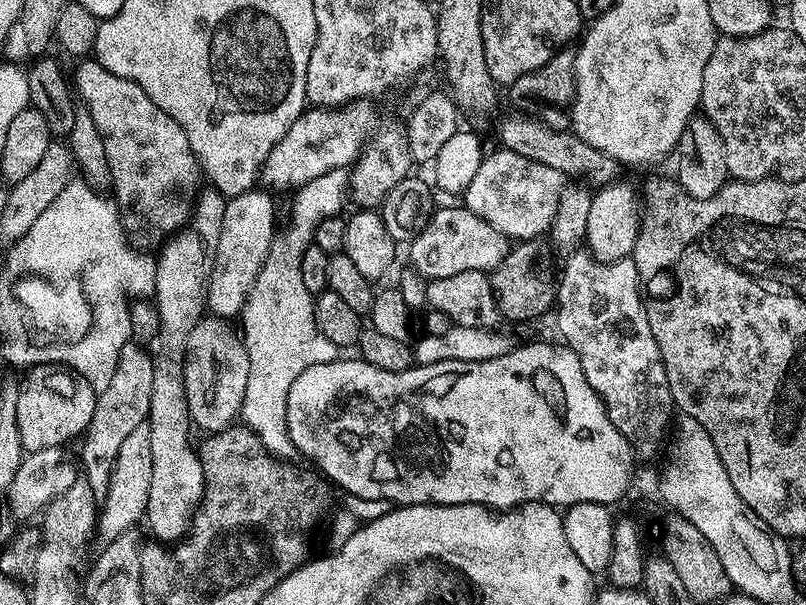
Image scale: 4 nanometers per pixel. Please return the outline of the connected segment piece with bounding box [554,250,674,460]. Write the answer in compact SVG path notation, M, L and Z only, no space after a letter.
M576 250L567 257L568 265L561 271L558 276L558 287L556 290L556 302L554 305L554 313L556 312L556 328L561 332L563 343L572 349L572 353L582 362L582 370L586 374L586 382L590 382L590 386L594 386L594 390L600 395L600 401L606 406L606 414L610 418L610 422L614 422L614 426L619 432L626 437L628 443L632 445L633 453L637 457L640 456L644 460L648 460L660 447L663 449L664 435L673 427L672 412L674 413L674 405L672 395L670 394L670 382L666 382L666 366L662 366L660 361L660 351L658 350L658 342L654 340L654 334L650 328L648 321L648 309L646 301L642 295L642 285L640 283L640 275L636 269L636 263L632 259L619 260L613 264L602 264L591 252L587 250Z

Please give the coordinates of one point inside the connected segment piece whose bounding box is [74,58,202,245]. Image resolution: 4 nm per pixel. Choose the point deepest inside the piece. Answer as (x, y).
(155, 174)

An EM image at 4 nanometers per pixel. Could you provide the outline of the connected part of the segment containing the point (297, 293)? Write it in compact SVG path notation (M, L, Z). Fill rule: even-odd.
M284 244L272 245L276 247L276 256L266 258L242 313L245 332L242 339L248 346L250 374L240 416L243 423L258 434L268 452L288 462L293 459L291 456L297 455L286 418L290 388L294 386L298 374L310 366L337 359L338 349L330 338L318 330L313 293L300 288L302 274L296 269L296 256L302 255L300 252L288 252L288 256L284 256Z

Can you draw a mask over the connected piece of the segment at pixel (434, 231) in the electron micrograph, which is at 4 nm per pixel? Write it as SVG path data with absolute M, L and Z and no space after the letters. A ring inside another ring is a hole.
M437 207L432 213L430 222L422 230L422 234L410 241L412 248L408 252L411 267L426 281L438 278L450 278L450 274L462 274L466 270L474 270L485 274L491 273L508 257L509 237L501 234L490 222L478 218L470 209Z

